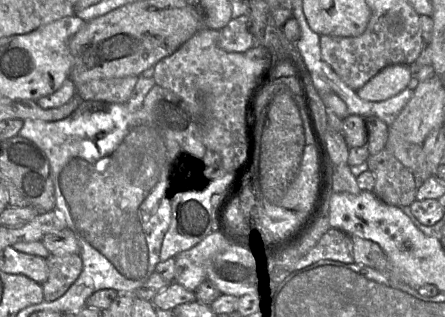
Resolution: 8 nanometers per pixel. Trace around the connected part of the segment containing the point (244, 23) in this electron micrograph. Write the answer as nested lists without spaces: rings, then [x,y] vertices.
[[[249,16],[231,18],[219,34],[218,46],[226,52],[245,53],[256,44],[249,29]]]

